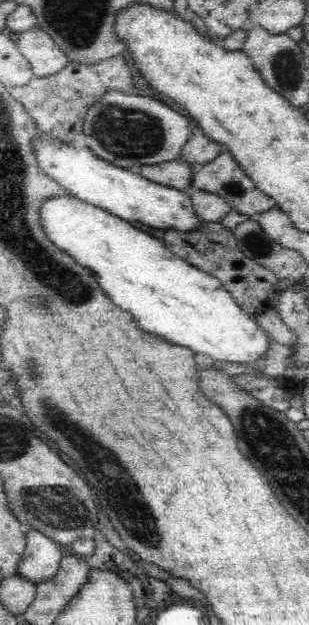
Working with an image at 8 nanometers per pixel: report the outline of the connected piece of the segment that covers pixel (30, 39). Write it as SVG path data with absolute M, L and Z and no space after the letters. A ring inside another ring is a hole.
M37 24L30 30L18 33L16 46L30 63L33 76L44 78L56 74L69 63L69 57Z

